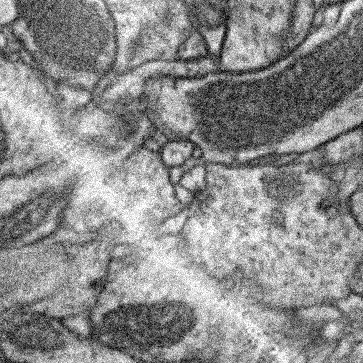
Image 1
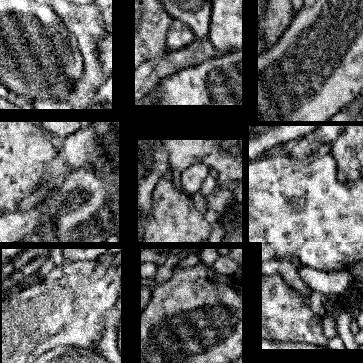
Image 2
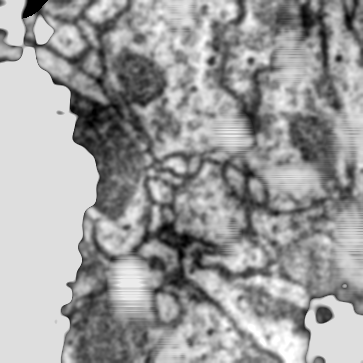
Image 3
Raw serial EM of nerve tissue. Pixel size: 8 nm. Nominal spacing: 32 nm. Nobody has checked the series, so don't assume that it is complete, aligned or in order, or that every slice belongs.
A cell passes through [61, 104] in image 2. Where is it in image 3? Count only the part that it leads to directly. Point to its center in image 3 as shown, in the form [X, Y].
[167, 308]

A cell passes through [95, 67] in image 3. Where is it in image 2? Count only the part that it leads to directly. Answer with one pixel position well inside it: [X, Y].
[302, 150]

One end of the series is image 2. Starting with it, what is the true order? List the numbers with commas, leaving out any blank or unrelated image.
2, 1, 3

